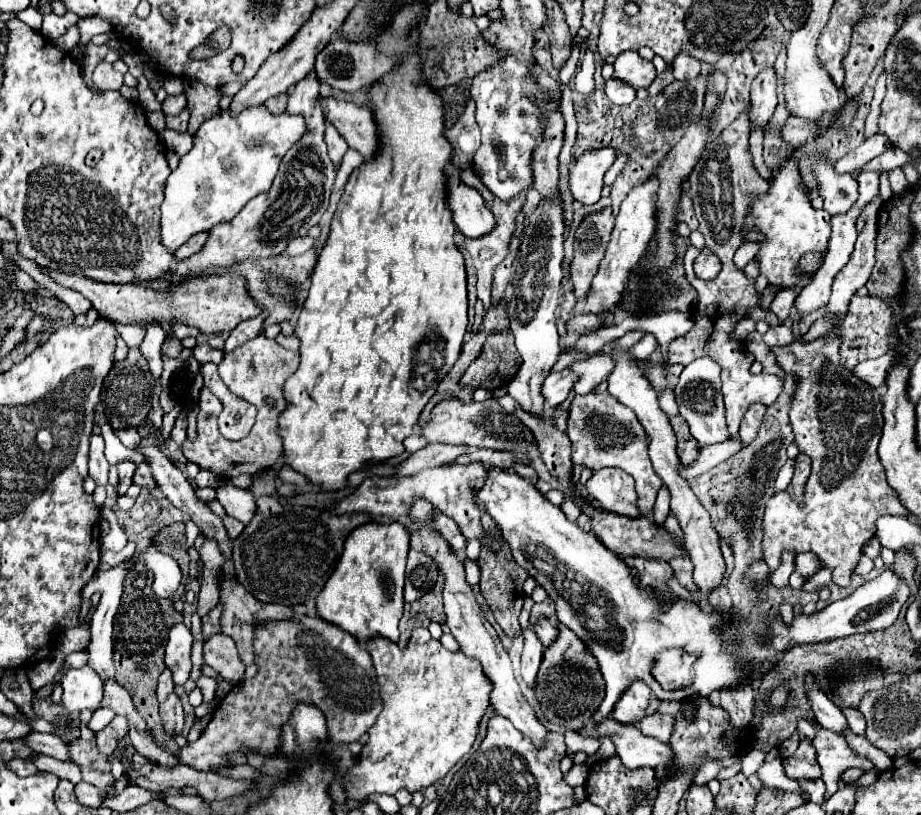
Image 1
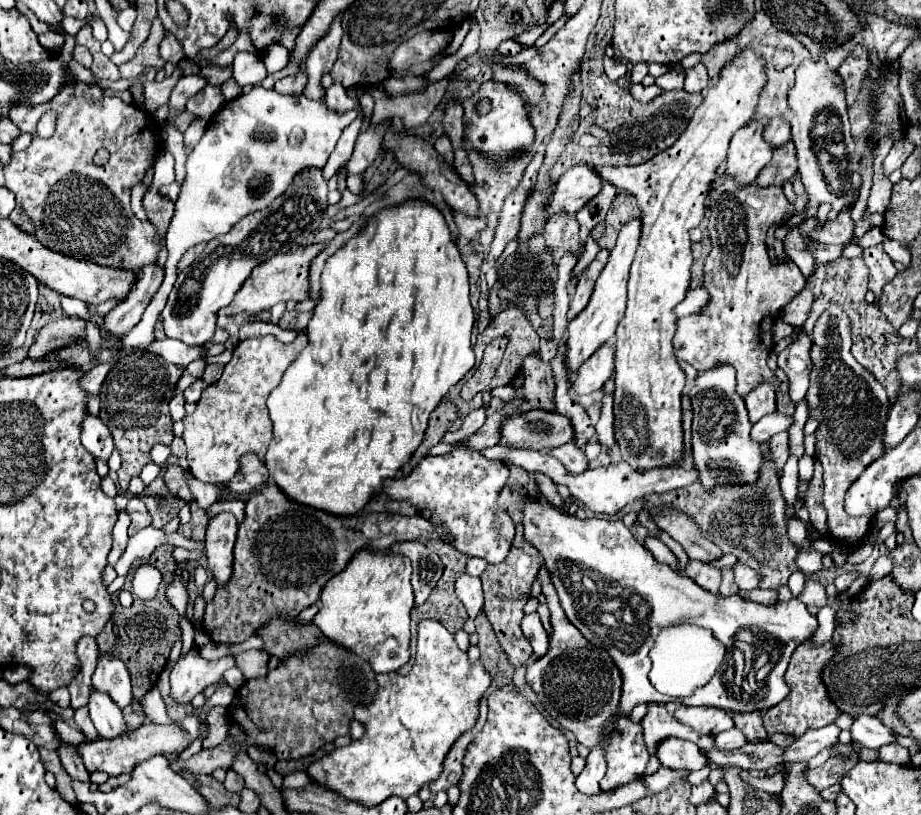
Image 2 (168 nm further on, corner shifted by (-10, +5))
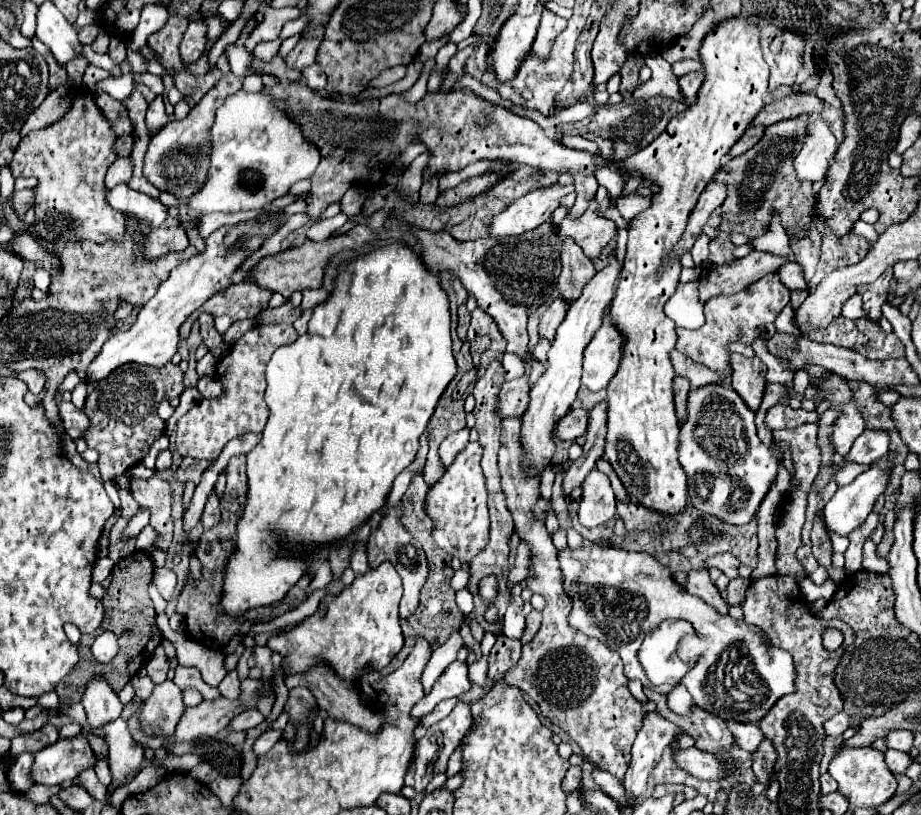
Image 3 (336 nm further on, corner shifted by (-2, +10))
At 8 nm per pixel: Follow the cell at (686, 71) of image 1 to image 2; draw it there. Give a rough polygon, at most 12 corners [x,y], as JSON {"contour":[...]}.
{"contour":[[704,64],[686,70],[686,92],[706,90],[710,78]]}

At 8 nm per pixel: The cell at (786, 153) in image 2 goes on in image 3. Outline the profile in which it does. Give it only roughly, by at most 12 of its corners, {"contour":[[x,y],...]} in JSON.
{"contour":[[806,115],[774,123],[716,173],[728,183],[722,229],[750,239],[770,209],[798,235],[816,195],[792,155]]}

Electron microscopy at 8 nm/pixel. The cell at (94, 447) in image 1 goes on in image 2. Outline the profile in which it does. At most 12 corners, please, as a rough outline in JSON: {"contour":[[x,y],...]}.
{"contour":[[98,416],[84,420],[82,444],[92,456],[108,460],[112,434]]}

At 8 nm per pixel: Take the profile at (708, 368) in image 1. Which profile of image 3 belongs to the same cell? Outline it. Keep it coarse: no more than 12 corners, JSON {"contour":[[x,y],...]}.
{"contour":[[718,383],[690,391],[678,455],[688,503],[748,523],[776,457],[754,413]]}

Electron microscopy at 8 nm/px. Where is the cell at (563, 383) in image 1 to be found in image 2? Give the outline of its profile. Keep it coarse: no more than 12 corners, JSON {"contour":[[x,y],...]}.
{"contour":[[610,342],[580,366],[570,392],[590,394],[614,376]]}

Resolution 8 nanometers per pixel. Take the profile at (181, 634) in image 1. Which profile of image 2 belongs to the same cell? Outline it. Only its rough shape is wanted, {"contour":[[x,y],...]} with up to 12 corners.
{"contour":[[192,648],[170,672],[170,696],[190,704],[234,665]]}

